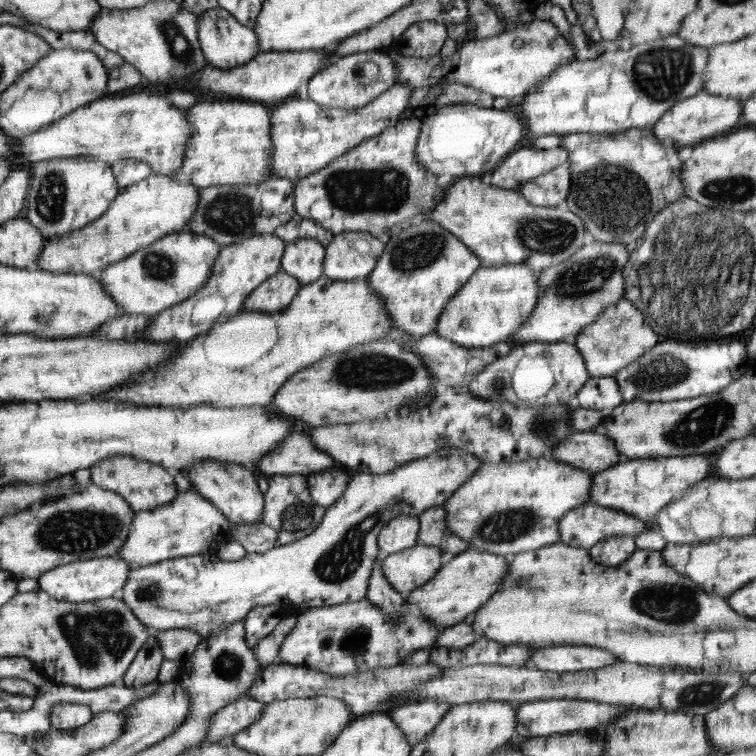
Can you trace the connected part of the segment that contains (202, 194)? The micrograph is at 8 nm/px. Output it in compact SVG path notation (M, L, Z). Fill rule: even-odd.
M271 176L256 186L227 184L199 189L199 208L191 218L187 230L192 234L211 237L221 248L242 243L252 236L276 235L286 242L305 240L309 237L323 244L331 244L333 234L320 221L300 216L295 208L295 181Z

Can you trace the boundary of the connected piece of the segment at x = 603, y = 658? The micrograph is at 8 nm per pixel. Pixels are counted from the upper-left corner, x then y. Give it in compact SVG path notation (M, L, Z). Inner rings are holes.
M566 645L533 650L529 661L544 672L576 672L612 666L620 660L609 650Z

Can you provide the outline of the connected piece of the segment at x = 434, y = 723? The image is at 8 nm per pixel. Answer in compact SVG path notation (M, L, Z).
M417 701L392 709L387 715L399 726L400 732L414 748L439 727L452 706L444 701Z

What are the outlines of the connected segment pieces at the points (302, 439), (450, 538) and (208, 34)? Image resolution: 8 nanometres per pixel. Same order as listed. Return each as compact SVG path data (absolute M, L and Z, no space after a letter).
M291 432L278 447L257 462L266 475L310 475L327 468L341 466L333 456L316 448L310 434Z
M444 507L428 508L419 515L418 542L438 547L446 557L466 551L471 544L454 534L448 527L448 513Z
M211 8L199 17L199 40L202 42L203 55L209 64L216 68L236 68L250 62L259 54L259 39L254 29L238 22L223 8Z

